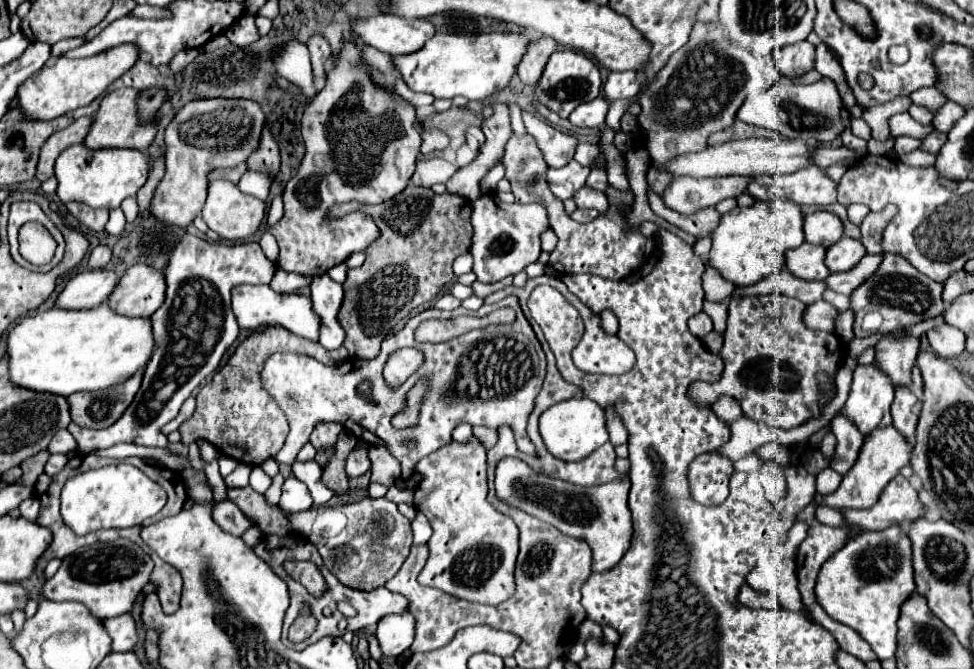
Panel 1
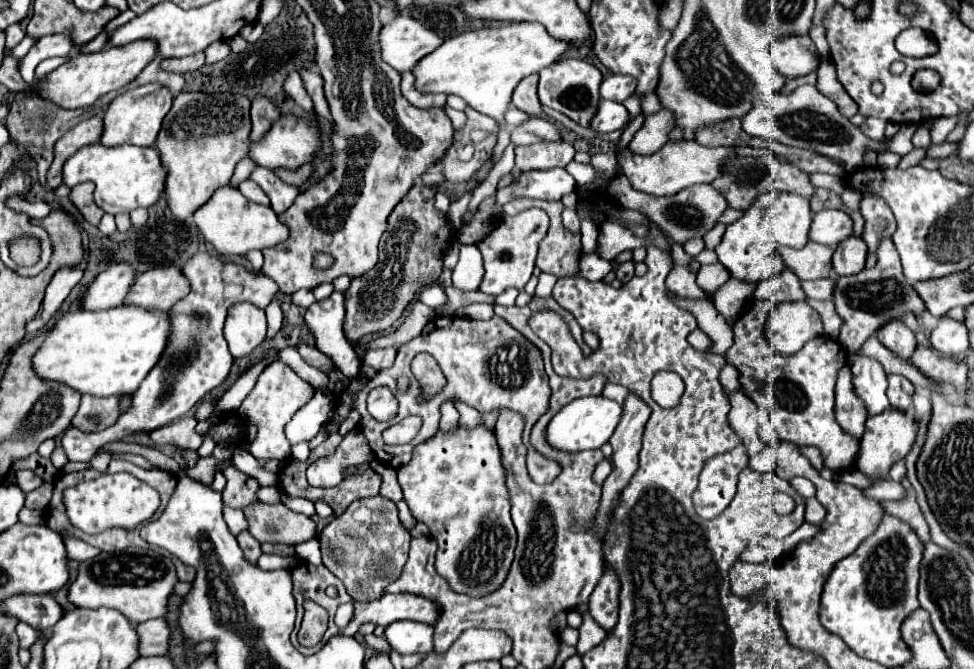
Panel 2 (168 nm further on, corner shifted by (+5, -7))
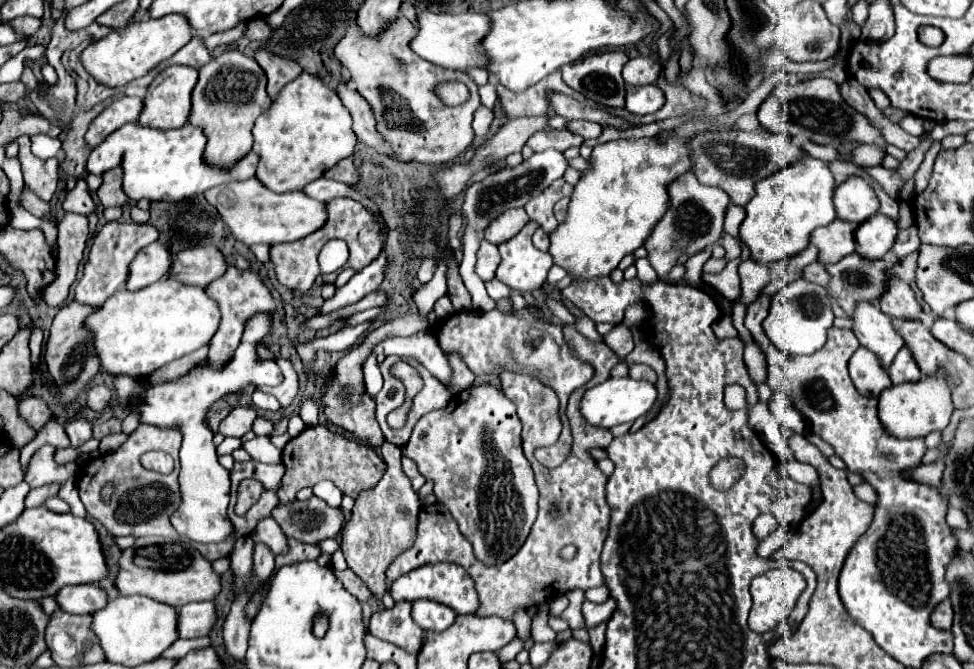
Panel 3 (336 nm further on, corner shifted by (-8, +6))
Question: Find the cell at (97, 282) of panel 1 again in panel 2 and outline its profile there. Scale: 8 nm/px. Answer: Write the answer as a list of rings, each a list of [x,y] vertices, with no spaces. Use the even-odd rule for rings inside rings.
[[[126,263],[112,265],[100,273],[90,285],[86,285],[86,297],[82,297],[82,309],[98,311],[122,305],[130,285],[134,281],[134,269]]]

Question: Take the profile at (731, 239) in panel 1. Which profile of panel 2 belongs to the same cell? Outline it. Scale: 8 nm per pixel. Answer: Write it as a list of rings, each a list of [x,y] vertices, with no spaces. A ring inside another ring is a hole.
[[[768,191],[762,193],[744,215],[726,227],[720,245],[714,249],[718,261],[728,269],[728,273],[746,283],[760,283],[784,271],[784,261],[778,247],[802,249],[808,243],[808,229],[812,223],[810,201],[794,193]]]

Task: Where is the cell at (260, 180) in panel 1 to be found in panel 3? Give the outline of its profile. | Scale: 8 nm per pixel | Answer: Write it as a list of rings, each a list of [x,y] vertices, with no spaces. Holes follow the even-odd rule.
[[[301,72],[281,88],[269,110],[265,110],[252,130],[252,151],[259,155],[257,178],[273,192],[301,192],[311,180],[321,178],[339,160],[351,156],[357,146],[353,120],[337,92],[321,78]]]

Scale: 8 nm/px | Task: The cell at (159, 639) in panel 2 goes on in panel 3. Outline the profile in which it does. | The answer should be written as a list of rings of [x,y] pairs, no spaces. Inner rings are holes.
[[[191,602],[179,610],[179,634],[181,638],[207,636],[217,622],[215,602]]]

